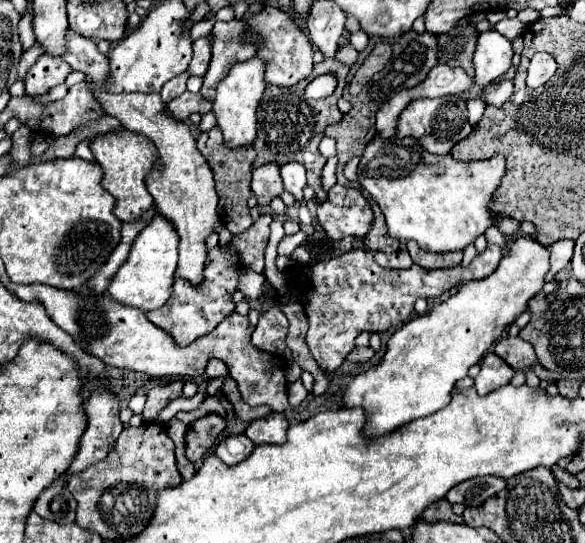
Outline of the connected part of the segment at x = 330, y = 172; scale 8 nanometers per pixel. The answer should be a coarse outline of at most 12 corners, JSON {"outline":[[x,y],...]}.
{"outline":[[332,157],[322,169],[322,189],[328,191],[336,183],[336,163]]}

